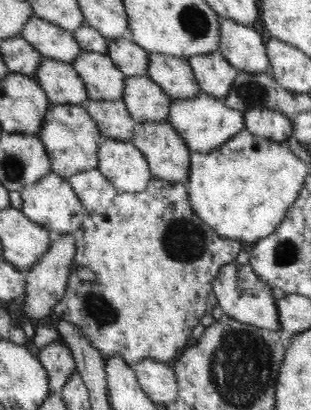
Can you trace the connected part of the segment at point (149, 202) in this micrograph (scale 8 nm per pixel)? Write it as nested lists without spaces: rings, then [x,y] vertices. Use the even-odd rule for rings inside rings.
[[[153,177],[152,180],[148,183],[147,189],[137,192],[137,193],[121,193],[116,196],[112,206],[104,214],[98,213],[88,213],[84,217],[81,224],[81,228],[77,230],[77,233],[74,234],[75,238],[75,247],[76,256],[73,259],[71,265],[71,272],[68,278],[65,294],[63,299],[55,306],[53,311],[53,317],[66,320],[67,322],[72,322],[75,326],[78,326],[80,332],[84,334],[84,337],[102,354],[104,360],[107,358],[113,358],[113,356],[120,356],[124,362],[132,366],[137,364],[139,361],[144,359],[156,359],[162,363],[171,364],[173,360],[183,350],[185,350],[185,342],[189,340],[193,328],[191,326],[197,326],[201,322],[206,314],[212,313],[213,309],[218,306],[218,301],[213,292],[212,286],[213,281],[215,280],[216,274],[219,274],[219,269],[222,266],[225,266],[229,263],[235,263],[237,260],[237,254],[241,250],[247,249],[247,247],[242,244],[240,241],[233,241],[230,239],[224,239],[219,237],[215,232],[210,228],[203,219],[199,218],[191,204],[188,200],[188,190],[186,185],[183,183],[169,183],[163,181],[159,178]],[[93,296],[101,298],[111,310],[113,310],[113,322],[107,322],[105,326],[97,326],[97,322],[93,320],[93,312],[89,312],[89,308],[93,306],[97,310],[97,304],[101,308],[101,302],[93,300]]]

